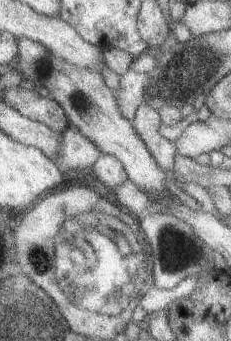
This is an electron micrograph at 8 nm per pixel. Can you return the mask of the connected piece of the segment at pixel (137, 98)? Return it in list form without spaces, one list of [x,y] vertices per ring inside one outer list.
[[[129,70],[122,75],[119,85],[114,86],[118,105],[125,119],[134,121],[141,104],[147,102],[146,91],[150,81],[150,73]]]

